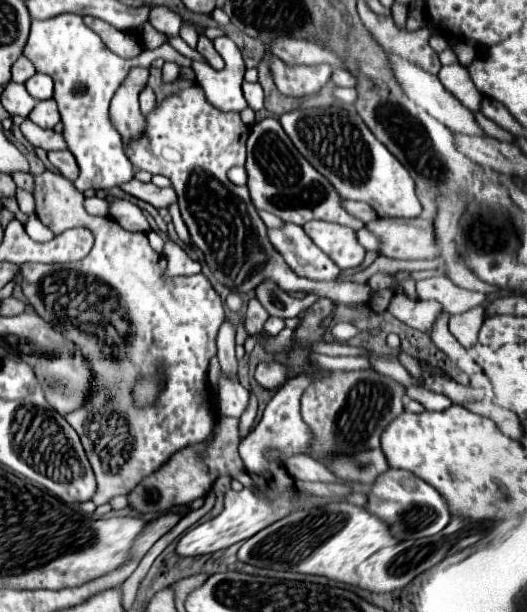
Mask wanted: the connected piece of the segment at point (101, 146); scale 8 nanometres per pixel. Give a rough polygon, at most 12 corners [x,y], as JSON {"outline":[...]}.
{"outline":[[81,16],[34,20],[23,54],[55,82],[79,192],[135,178],[109,102],[169,44],[109,52]]}

